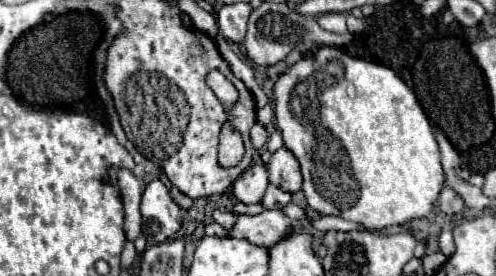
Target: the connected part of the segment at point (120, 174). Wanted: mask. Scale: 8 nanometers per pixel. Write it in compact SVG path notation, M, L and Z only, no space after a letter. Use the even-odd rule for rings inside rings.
M110 168L108 180L120 190L124 200L124 232L128 240L136 240L140 236L140 182L132 176L130 170L124 168Z

